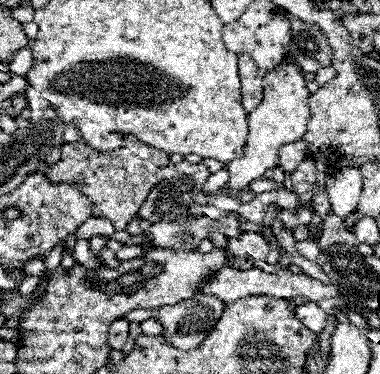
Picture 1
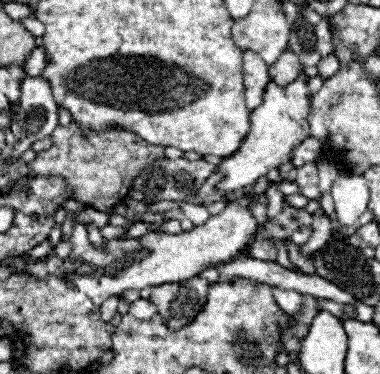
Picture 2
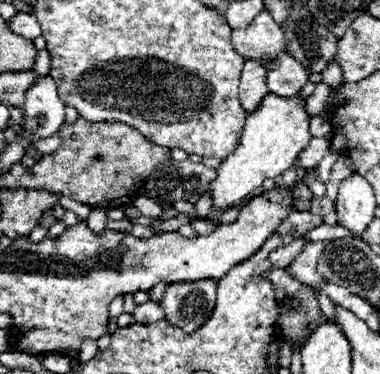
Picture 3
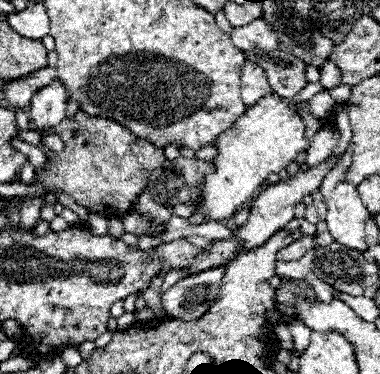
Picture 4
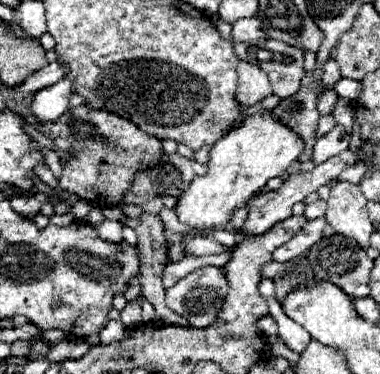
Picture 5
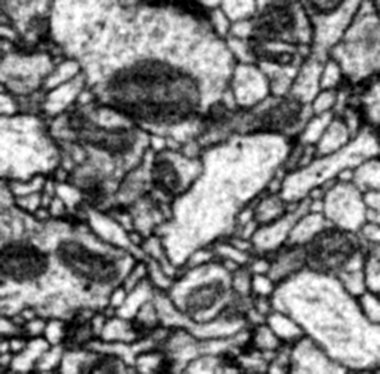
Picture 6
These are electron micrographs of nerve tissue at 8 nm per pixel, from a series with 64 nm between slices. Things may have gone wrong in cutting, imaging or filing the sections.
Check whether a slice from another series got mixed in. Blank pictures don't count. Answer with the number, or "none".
none

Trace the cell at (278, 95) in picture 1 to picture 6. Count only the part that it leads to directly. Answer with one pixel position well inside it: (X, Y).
(239, 172)

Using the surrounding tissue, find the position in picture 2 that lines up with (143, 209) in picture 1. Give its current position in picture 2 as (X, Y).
(128, 197)

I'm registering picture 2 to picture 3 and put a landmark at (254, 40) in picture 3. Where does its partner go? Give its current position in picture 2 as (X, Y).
(252, 28)

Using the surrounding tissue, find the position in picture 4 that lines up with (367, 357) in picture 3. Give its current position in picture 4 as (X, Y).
(375, 357)

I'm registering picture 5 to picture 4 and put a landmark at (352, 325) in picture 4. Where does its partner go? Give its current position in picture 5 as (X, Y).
(349, 326)

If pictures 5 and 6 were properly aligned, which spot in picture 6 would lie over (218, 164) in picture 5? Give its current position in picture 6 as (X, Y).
(213, 167)

